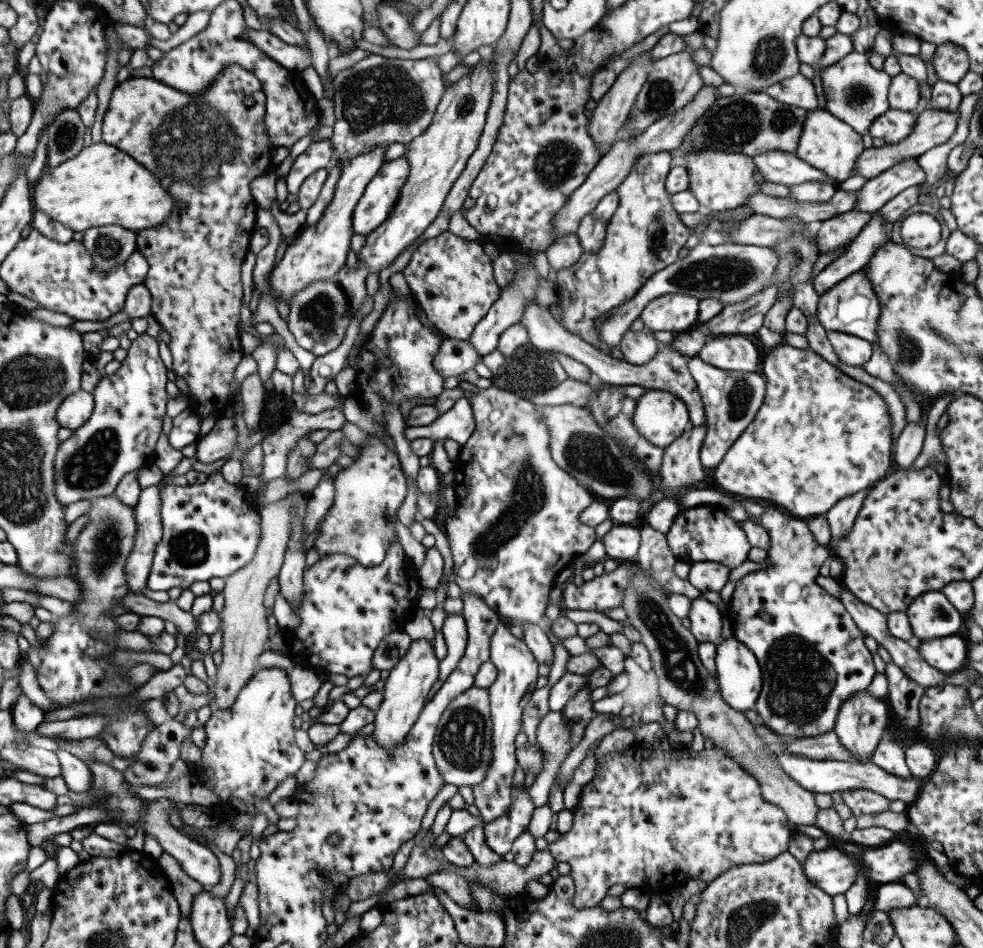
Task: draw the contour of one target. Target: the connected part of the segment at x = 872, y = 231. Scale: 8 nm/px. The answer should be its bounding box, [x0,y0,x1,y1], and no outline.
[812,212,889,295]

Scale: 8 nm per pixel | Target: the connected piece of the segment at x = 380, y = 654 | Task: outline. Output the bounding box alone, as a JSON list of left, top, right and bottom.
[371,631,411,674]

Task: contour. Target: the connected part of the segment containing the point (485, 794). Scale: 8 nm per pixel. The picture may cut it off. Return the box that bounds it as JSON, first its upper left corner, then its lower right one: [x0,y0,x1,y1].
[471,623,538,824]

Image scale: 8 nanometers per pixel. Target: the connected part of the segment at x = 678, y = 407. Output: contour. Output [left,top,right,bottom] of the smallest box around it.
[632,389,690,449]

